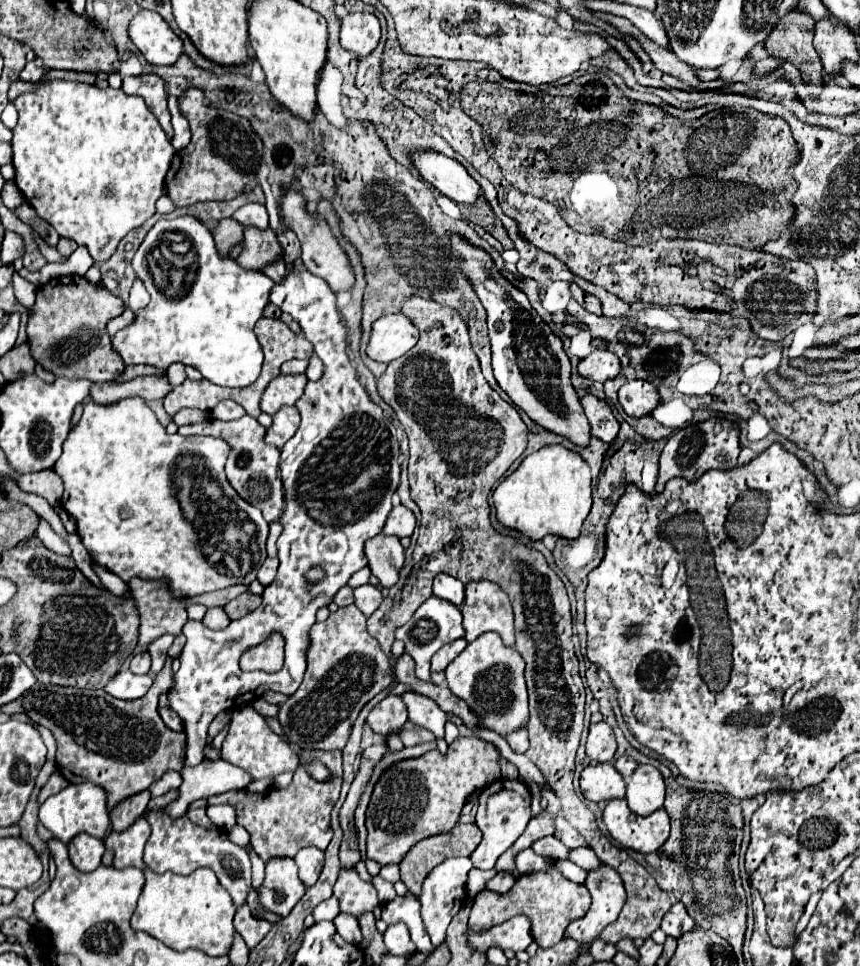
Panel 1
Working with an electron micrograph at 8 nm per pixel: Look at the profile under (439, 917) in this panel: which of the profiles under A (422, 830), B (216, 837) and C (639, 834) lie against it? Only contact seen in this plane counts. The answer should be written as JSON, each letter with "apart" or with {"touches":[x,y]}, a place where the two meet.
{"A":"apart","B":"apart","C":"apart"}

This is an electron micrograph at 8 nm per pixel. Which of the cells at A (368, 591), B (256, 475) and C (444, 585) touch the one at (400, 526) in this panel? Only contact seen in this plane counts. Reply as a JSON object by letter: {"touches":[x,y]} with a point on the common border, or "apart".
{"A":"apart","B":"apart","C":"apart"}

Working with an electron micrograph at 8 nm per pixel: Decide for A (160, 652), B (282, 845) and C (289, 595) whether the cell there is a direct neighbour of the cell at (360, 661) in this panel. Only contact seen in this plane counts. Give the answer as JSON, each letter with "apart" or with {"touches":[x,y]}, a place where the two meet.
{"A":"apart","B":{"touches":[321,749]},"C":{"touches":[305,659]}}

